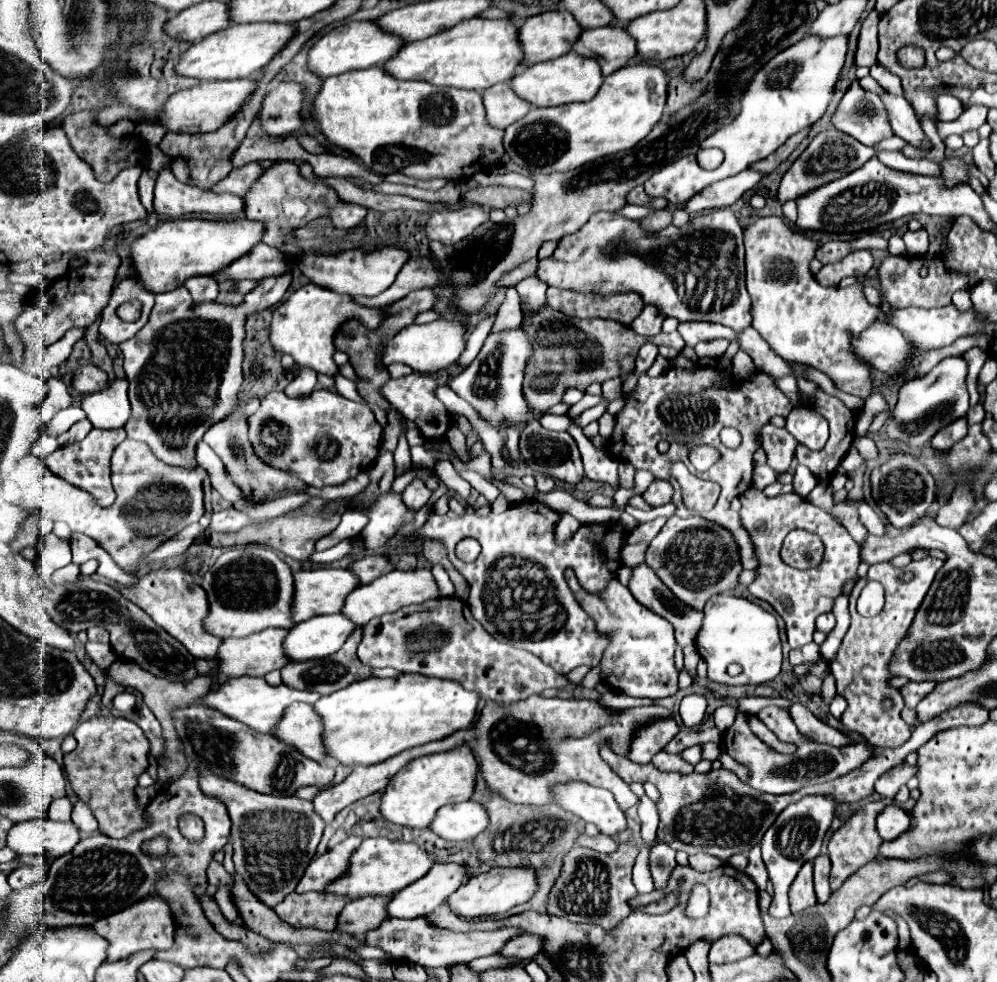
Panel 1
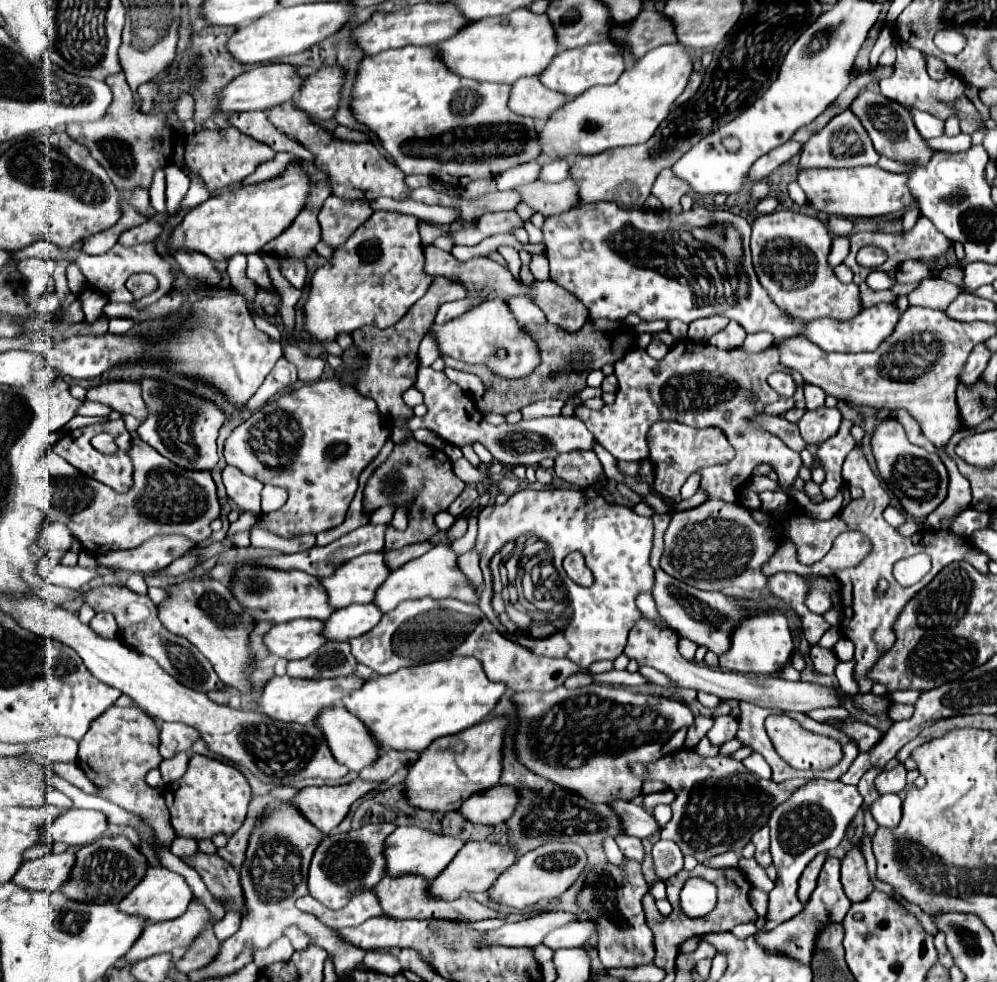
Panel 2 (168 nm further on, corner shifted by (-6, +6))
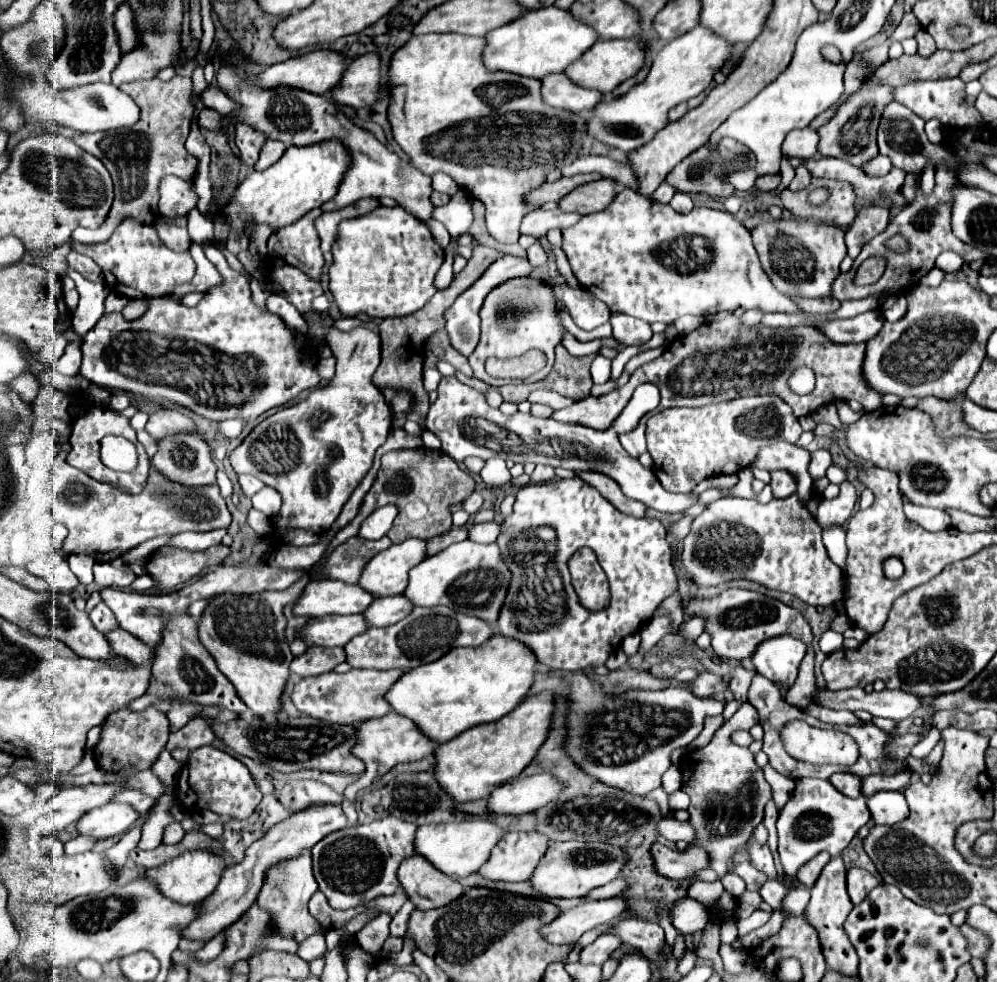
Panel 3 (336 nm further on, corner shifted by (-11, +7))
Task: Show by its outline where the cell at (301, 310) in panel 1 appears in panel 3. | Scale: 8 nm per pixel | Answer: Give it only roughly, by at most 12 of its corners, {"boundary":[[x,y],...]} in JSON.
{"boundary":[[403,208],[339,226],[329,292],[345,318],[417,312],[443,250]]}

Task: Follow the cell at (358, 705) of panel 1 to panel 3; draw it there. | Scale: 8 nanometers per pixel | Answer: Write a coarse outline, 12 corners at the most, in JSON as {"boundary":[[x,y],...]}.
{"boundary":[[495,634],[385,694],[443,744],[529,694],[527,646]]}

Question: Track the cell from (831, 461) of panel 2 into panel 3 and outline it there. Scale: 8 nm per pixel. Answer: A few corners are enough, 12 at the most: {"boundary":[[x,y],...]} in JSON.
{"boundary":[[839,484],[839,496],[823,500],[817,510],[821,526],[843,524],[855,508],[855,488]]}

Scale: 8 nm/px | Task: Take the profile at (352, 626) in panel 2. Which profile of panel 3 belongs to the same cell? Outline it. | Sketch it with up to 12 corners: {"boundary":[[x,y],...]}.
{"boundary":[[405,596],[375,600],[363,610],[373,628],[391,626],[411,612]]}

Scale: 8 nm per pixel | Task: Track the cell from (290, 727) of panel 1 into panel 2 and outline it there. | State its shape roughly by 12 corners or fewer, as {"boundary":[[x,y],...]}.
{"boundary":[[324,709],[322,727],[334,757],[352,771],[374,765],[378,741],[344,709]]}

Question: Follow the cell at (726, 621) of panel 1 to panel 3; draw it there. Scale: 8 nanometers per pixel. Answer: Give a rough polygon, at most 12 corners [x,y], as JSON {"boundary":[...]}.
{"boundary":[[789,636],[763,640],[757,674],[793,686],[807,646]]}

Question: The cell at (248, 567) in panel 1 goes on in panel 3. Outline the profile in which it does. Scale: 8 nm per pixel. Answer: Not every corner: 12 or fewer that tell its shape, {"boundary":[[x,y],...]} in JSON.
{"boundary":[[309,580],[293,616],[359,614],[373,596],[355,584]]}

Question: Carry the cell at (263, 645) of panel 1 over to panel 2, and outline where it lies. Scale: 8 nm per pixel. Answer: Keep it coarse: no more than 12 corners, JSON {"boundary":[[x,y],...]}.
{"boundary":[[294,619],[270,629],[276,657],[304,659],[326,643],[324,621]]}

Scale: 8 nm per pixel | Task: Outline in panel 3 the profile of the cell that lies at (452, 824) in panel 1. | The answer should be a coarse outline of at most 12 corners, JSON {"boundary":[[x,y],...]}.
{"boundary":[[549,774],[515,778],[489,794],[487,810],[523,816],[555,800]]}

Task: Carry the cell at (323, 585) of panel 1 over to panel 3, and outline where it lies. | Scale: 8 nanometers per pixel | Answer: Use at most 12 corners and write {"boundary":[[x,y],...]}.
{"boundary":[[425,540],[375,554],[359,576],[371,596],[397,596],[425,558]]}

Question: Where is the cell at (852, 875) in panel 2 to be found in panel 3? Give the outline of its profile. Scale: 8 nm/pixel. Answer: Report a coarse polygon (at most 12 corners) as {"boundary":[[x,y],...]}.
{"boundary":[[863,868],[847,872],[847,890],[859,904],[879,880]]}

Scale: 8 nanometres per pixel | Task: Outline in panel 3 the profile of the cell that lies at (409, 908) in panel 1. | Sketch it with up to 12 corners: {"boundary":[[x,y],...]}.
{"boundary":[[509,832],[477,870],[491,882],[531,878],[549,840]]}

